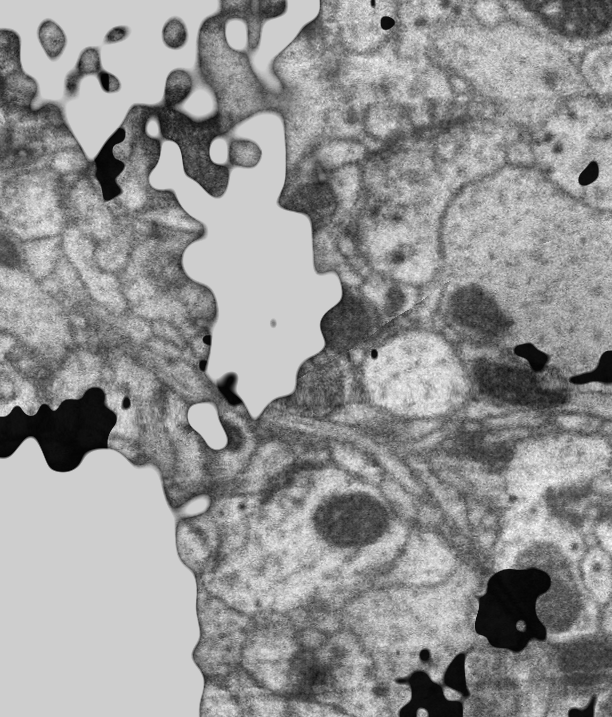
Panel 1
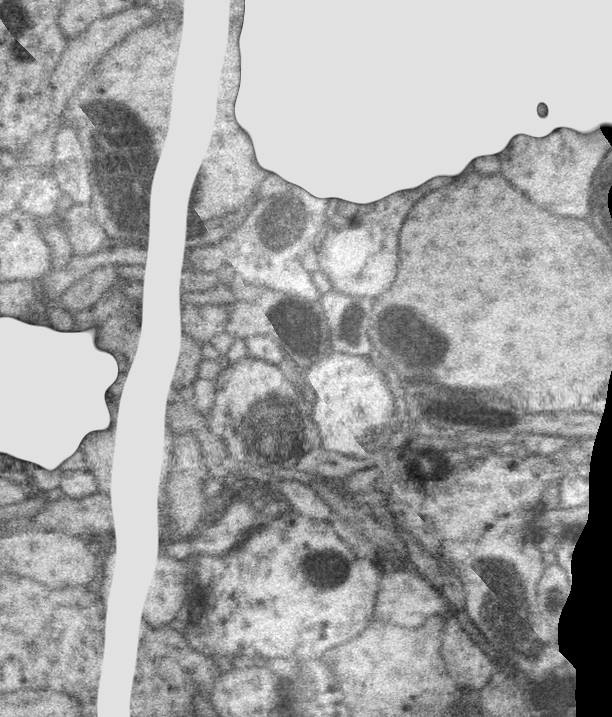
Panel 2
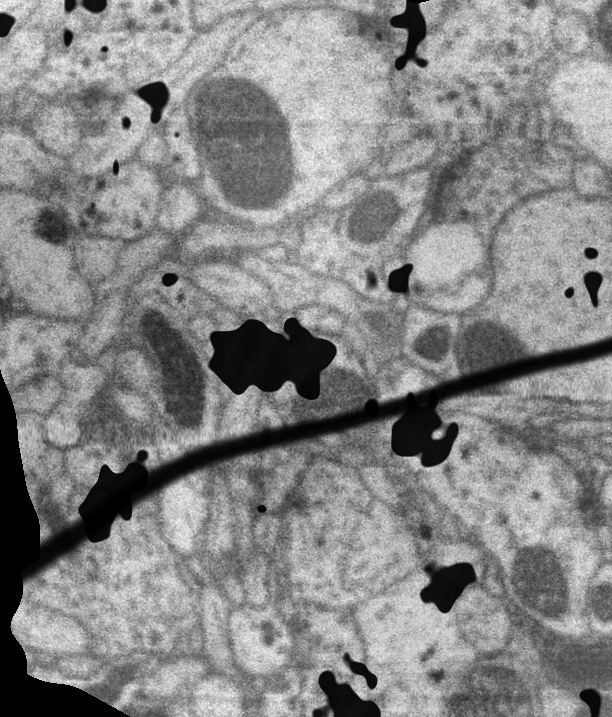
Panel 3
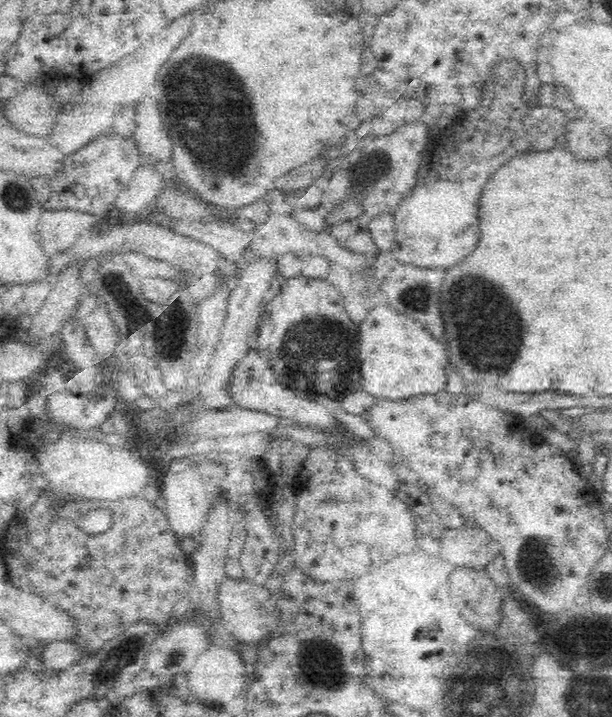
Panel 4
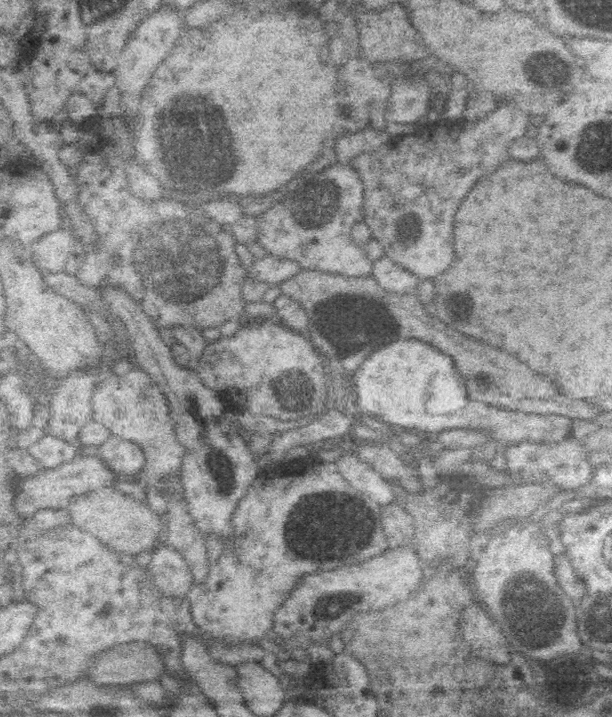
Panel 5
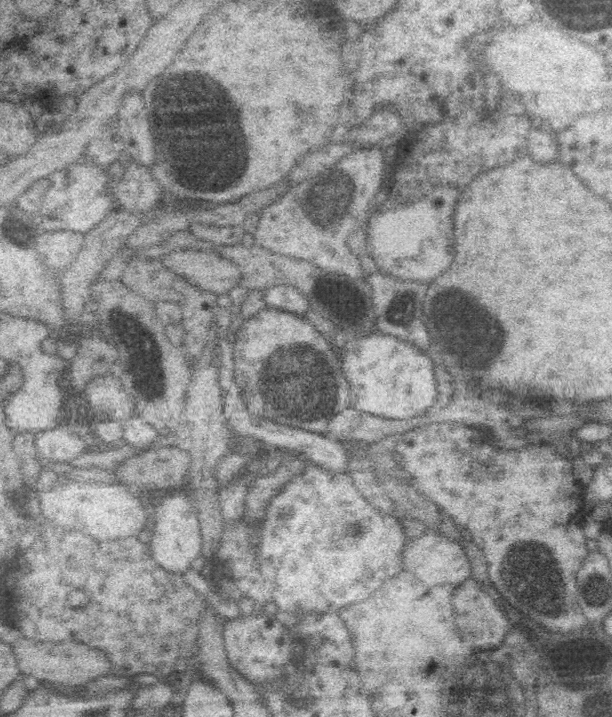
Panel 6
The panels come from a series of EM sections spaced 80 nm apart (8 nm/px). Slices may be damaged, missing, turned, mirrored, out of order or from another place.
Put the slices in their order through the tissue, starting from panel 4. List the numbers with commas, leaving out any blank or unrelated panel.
4, 3, 6, 2, 1, 5

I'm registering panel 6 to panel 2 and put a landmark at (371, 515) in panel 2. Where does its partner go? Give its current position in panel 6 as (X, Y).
(402, 477)

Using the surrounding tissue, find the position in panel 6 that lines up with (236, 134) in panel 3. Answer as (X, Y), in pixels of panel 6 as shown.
(193, 123)

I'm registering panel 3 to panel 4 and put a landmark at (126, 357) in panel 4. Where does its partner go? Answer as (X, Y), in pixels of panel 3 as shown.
(143, 413)

